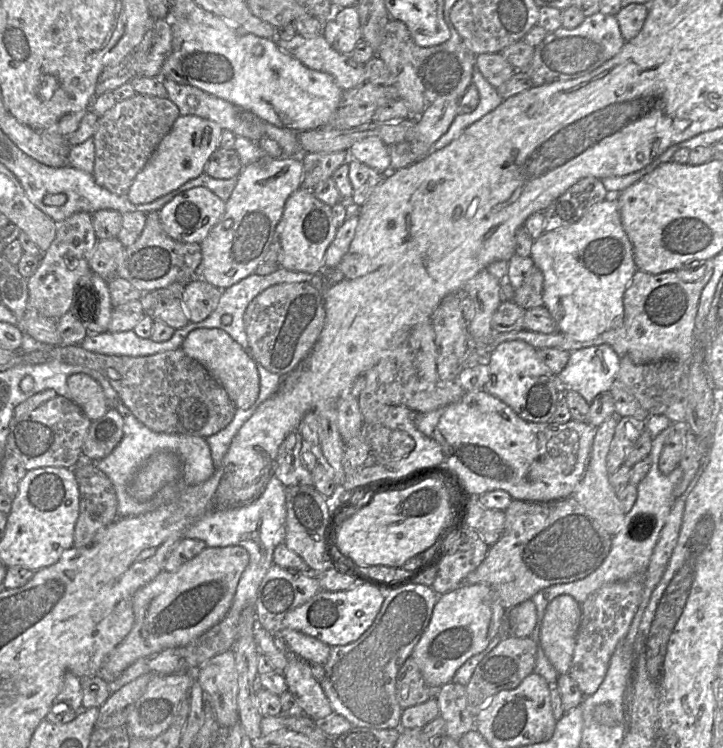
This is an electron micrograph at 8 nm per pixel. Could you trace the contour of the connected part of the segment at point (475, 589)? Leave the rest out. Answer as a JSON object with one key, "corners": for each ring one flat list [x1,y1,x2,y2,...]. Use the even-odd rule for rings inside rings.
{"corners":[[484,584,462,585,439,595,429,625,411,654,426,684,441,687,451,682,457,670,499,634,506,614,495,592]]}

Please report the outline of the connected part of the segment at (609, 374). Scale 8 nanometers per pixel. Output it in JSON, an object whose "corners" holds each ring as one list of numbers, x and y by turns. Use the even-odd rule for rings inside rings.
{"corners":[[608,344,586,347,571,352,566,367,557,375,557,380,563,389,579,393,588,403,603,393,609,392,617,380,620,368,620,358]]}

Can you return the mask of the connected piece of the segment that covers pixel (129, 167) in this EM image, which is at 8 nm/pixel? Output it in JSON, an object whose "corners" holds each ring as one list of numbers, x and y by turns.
{"corners":[[136,93,131,98,117,101,99,117,98,128,93,136,95,165,92,174,96,183,114,194,127,195,135,177,179,116,179,108,168,97]]}

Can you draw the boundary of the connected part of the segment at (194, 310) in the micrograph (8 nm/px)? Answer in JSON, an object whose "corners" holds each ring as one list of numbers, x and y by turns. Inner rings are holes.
{"corners":[[201,278,188,281,181,294,181,301,189,321,197,323,209,317,217,308,222,291]]}

